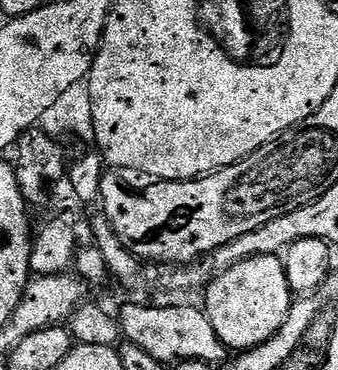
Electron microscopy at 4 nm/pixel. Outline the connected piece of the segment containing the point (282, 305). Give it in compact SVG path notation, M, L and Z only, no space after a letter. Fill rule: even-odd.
M276 254L255 256L221 271L204 287L203 311L219 340L233 352L262 346L283 328L295 295L289 288L284 261Z

